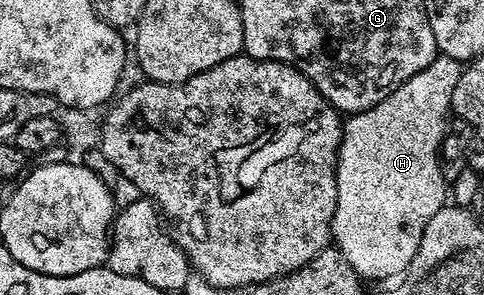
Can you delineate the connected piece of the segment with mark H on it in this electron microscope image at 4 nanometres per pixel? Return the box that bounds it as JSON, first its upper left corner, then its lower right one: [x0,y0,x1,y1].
[332,54,461,279]

